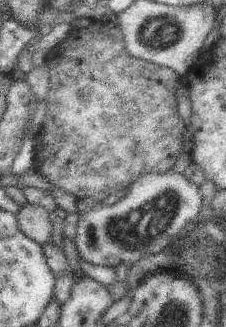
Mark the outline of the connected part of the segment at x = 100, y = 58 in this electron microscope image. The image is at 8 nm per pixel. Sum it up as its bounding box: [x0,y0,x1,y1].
[33,21,184,202]

